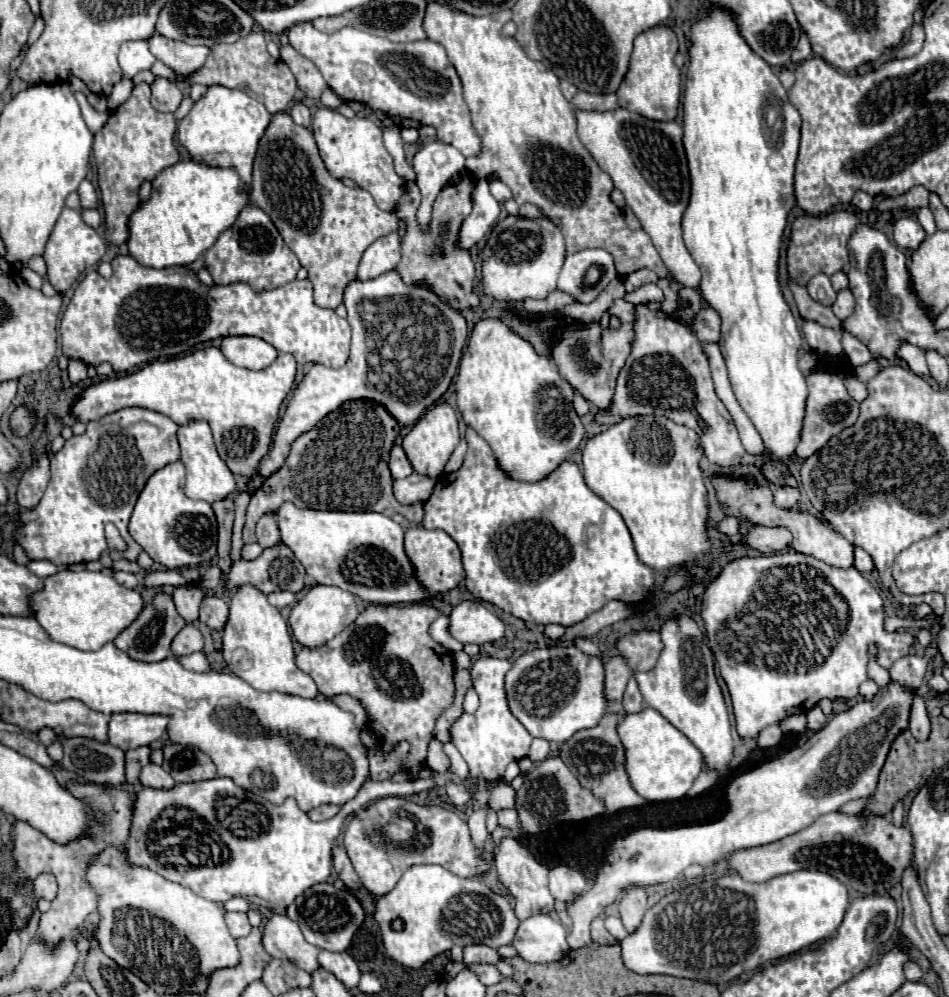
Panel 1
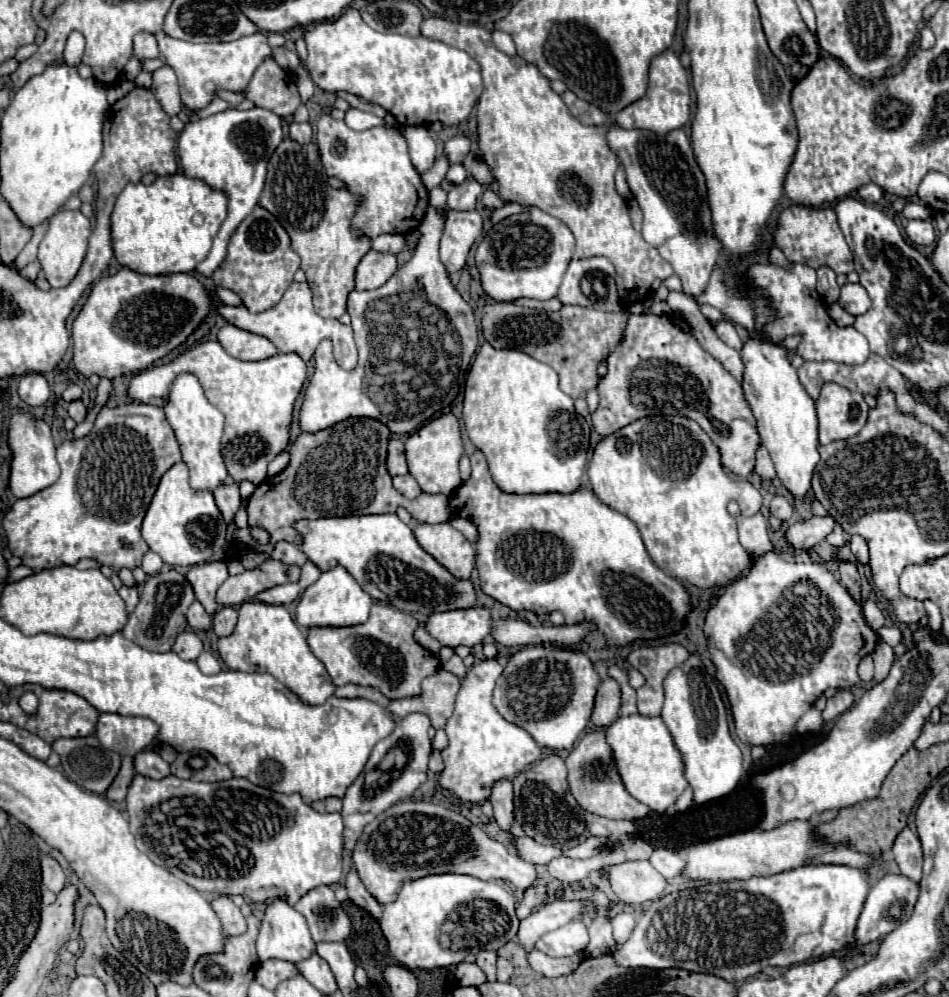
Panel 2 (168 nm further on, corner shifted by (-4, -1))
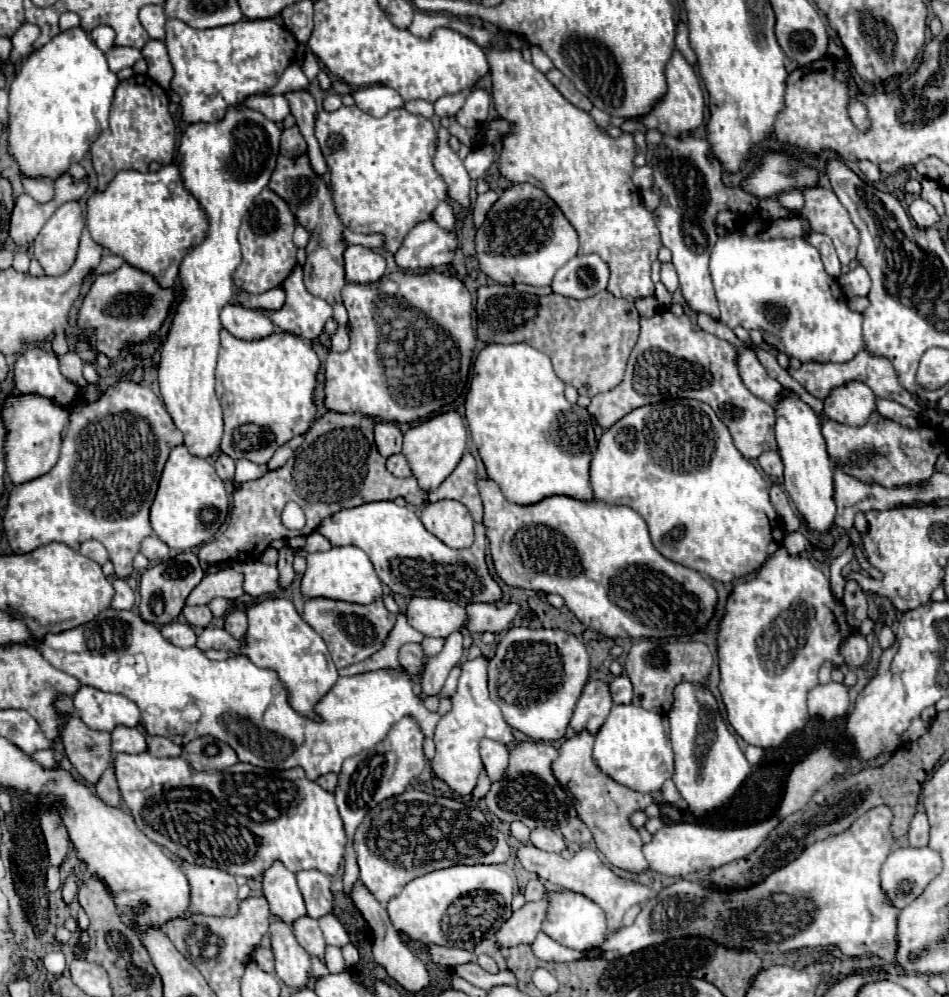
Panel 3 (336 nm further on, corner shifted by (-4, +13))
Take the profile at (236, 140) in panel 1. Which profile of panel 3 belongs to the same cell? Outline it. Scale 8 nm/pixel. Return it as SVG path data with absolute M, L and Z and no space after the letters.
M240 107L230 109L218 123L190 125L178 145L176 165L184 179L184 189L198 201L208 217L206 237L180 263L182 299L162 345L158 381L164 405L184 435L184 445L196 457L212 457L220 449L222 407L214 393L214 369L220 347L222 323L218 313L234 295L232 273L242 261L238 229L254 197L268 187L276 167L282 131L262 113Z

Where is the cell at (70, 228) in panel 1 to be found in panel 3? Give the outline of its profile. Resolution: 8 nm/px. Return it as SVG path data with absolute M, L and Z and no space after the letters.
M76 201L64 203L46 221L42 231L34 239L34 257L38 259L46 275L64 275L72 267L82 229L84 217Z

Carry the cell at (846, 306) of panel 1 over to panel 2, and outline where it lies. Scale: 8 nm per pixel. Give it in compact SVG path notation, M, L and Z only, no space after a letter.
M846 283L842 287L842 295L838 299L838 303L850 313L850 315L862 315L864 311L868 311L870 307L870 297L866 293L866 289L862 285L854 285L854 283Z

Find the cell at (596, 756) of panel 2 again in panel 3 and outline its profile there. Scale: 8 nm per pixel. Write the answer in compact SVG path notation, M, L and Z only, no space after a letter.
M578 733L572 739L566 739L558 749L558 759L552 763L552 773L560 781L562 789L572 795L572 803L576 805L578 817L588 825L598 849L606 855L606 859L620 869L642 873L648 869L648 863L642 853L644 843L636 827L630 825L630 815L638 809L648 807L654 801L654 797L632 791L604 775L592 761L592 745L594 737L590 733Z

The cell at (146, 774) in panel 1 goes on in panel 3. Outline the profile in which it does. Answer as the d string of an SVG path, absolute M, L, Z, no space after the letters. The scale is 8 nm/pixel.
M116 725L110 731L112 735L112 751L114 753L142 753L146 751L146 737L140 727L124 727Z

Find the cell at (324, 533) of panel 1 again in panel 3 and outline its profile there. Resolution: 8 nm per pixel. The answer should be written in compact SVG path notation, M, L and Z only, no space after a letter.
M376 501L334 513L320 523L318 531L328 537L332 545L360 547L370 557L380 581L398 595L444 597L458 605L496 603L502 599L502 589L488 573L486 565L484 525L474 525L476 539L472 547L450 549L438 537L428 533L412 509L398 507L394 501Z

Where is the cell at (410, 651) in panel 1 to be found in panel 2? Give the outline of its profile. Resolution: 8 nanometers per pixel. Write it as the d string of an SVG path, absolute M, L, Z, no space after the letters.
M376 603L376 605L372 605L372 611L370 611L370 617L366 623L354 625L354 627L340 627L340 629L316 627L308 633L308 645L310 645L312 653L324 663L324 667L336 687L356 683L362 687L376 687L388 699L406 699L406 697L420 695L422 681L428 675L436 675L440 671L440 661L436 659L436 655L432 655L428 649L424 649L414 639L416 627L418 627L418 619L412 613L404 613L390 605Z

